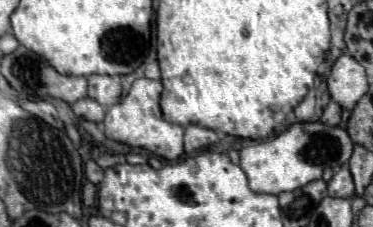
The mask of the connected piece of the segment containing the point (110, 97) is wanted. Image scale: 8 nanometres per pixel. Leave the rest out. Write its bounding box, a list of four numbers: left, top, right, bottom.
[89,75,121,107]

